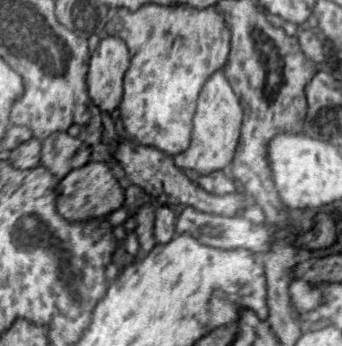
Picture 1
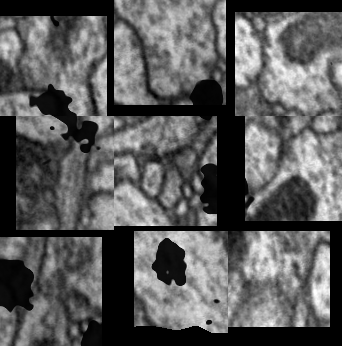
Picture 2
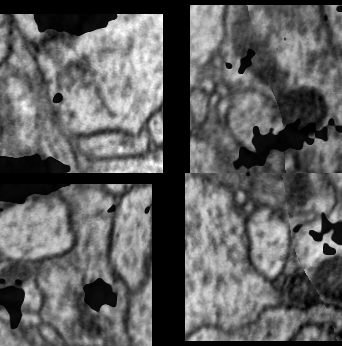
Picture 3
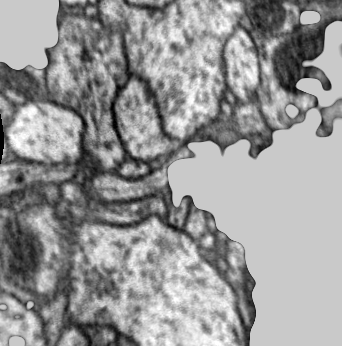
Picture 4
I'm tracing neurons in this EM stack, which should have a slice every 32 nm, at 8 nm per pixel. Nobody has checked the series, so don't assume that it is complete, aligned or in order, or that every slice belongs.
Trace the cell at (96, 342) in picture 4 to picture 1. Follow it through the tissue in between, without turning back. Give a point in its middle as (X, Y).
(215, 342)

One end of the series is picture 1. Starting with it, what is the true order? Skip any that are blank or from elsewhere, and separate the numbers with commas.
1, 2, 3, 4

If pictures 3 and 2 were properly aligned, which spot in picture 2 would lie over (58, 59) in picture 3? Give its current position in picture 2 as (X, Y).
(60, 276)

